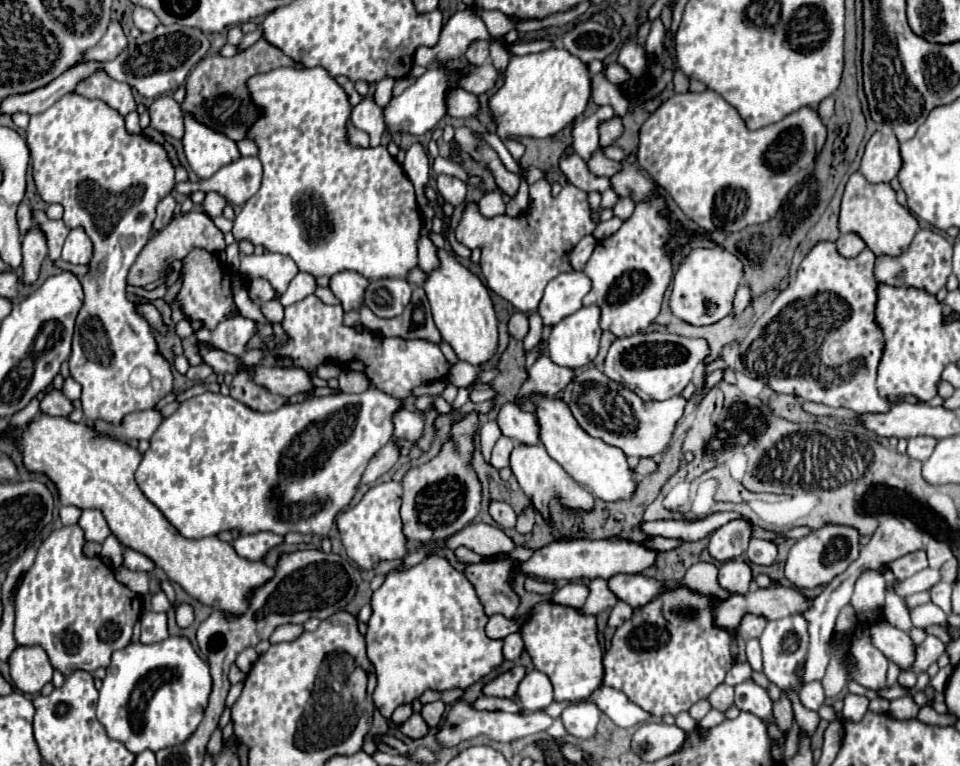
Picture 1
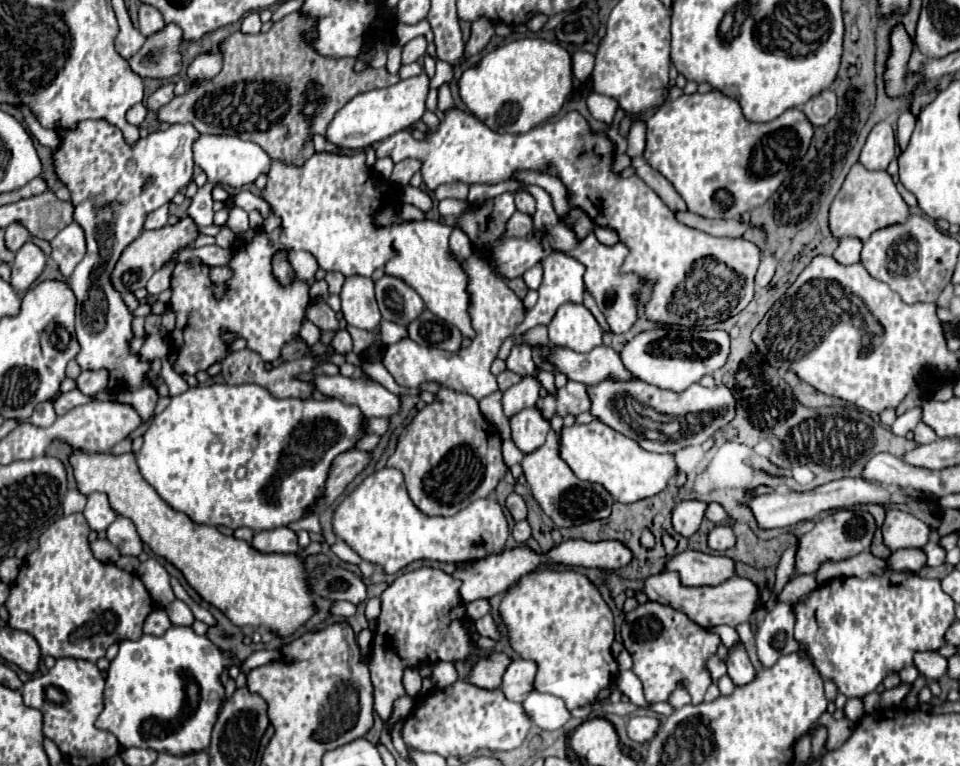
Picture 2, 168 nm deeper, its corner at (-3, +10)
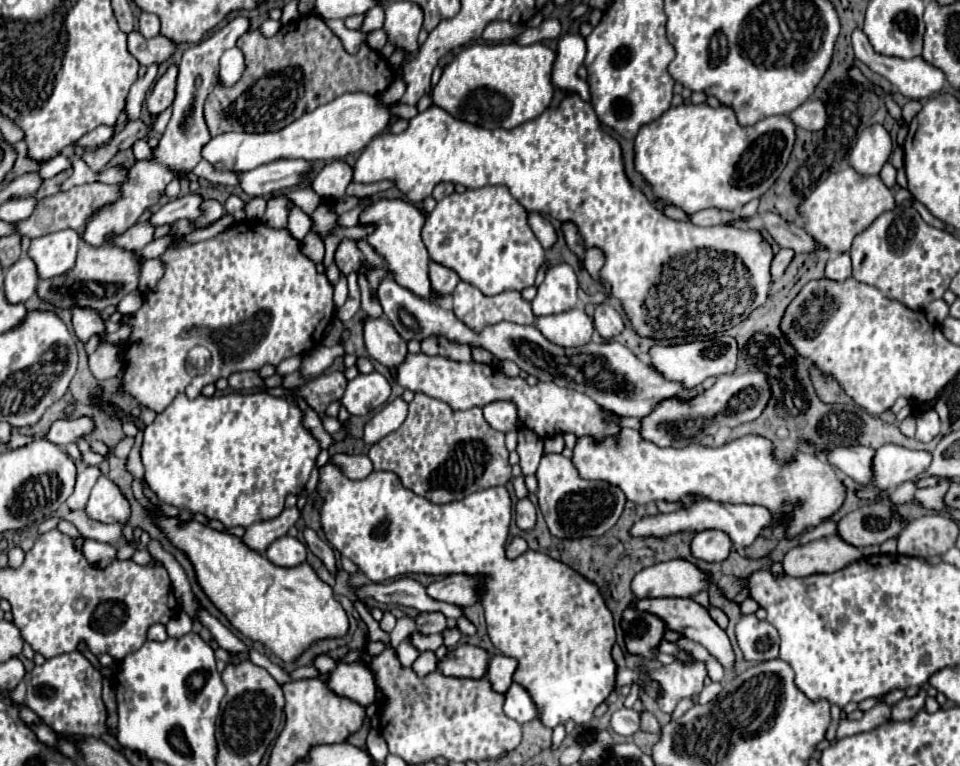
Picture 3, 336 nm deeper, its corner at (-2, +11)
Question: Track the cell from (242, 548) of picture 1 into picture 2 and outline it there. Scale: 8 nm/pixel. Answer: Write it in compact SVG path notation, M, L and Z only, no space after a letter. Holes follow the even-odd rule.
M276 527L270 531L254 533L250 545L262 553L296 553L298 551L296 533L288 527Z

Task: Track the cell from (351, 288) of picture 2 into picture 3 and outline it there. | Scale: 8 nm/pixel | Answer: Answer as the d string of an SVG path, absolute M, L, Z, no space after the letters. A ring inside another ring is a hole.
M385 318L365 320L365 346L369 356L387 368L397 368L407 358L407 342Z

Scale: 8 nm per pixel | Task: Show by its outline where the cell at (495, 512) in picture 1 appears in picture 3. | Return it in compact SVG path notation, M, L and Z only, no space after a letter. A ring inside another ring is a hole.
M523 498L517 502L517 526L521 530L533 530L535 528L535 522L537 522L537 512L535 512L535 506L531 504L531 500Z

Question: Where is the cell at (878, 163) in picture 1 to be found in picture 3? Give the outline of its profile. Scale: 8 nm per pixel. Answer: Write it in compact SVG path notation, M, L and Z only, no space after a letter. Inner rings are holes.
M881 124L865 128L849 154L849 164L861 176L875 176L881 172L883 164L891 154L891 136Z

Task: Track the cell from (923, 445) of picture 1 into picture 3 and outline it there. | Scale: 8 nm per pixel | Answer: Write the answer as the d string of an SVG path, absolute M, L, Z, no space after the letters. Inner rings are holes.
M927 410L917 416L917 434L915 440L919 442L931 442L941 430L941 422L935 410Z

